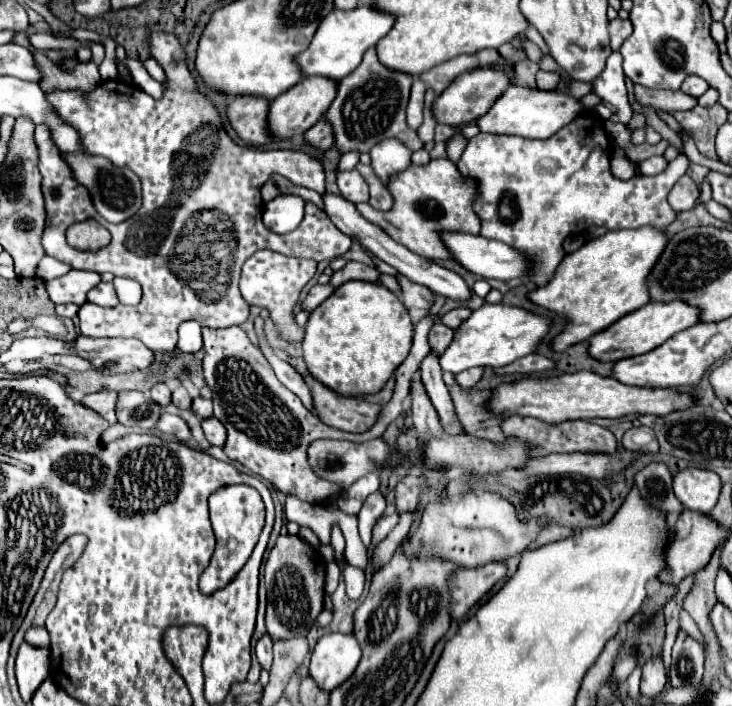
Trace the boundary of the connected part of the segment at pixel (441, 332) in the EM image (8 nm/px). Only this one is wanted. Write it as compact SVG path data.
M436 322L430 332L430 348L436 350L438 354L442 354L448 348L448 344L452 342L452 336L454 336L452 328L444 326L442 322Z

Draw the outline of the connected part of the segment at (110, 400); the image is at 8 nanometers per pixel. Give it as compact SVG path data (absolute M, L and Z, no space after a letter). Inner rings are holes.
M100 390L94 394L88 394L82 398L82 402L88 408L94 408L96 412L100 412L110 424L116 424L116 402L118 402L118 392L114 390Z

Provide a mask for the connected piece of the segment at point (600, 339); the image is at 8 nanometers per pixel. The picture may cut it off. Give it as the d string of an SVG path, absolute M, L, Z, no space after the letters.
M678 300L672 304L646 304L644 308L638 308L636 312L620 318L616 324L606 328L604 332L598 332L590 340L588 354L590 358L600 360L600 362L618 362L622 358L646 354L658 348L660 344L664 344L674 334L694 326L698 322L698 314L700 312L696 312L696 308L692 308L690 304L680 304Z

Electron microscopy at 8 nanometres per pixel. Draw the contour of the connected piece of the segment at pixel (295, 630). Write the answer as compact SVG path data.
M278 536L274 548L266 560L266 628L272 640L286 640L296 636L306 636L314 626L316 616L324 610L324 582L326 582L326 562L320 552L302 540L300 536Z

